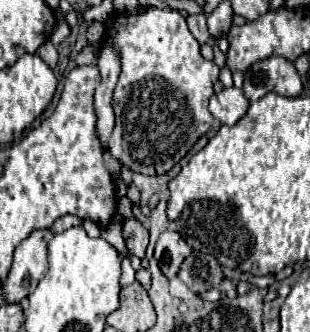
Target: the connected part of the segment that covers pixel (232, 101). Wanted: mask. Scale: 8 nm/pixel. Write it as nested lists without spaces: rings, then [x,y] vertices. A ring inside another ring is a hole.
[[[230,87],[222,89],[220,93],[214,93],[210,97],[210,113],[222,123],[222,125],[234,125],[246,111],[250,101],[246,99],[242,89]]]

